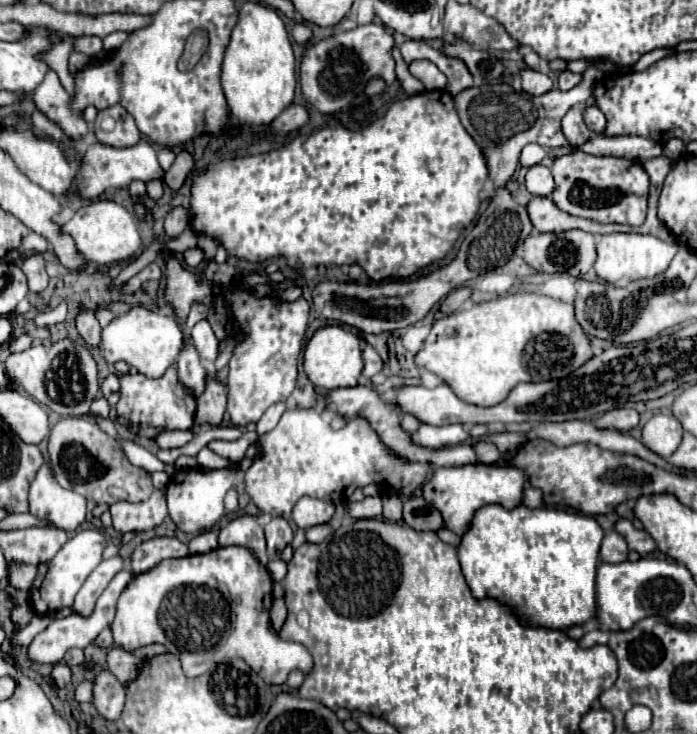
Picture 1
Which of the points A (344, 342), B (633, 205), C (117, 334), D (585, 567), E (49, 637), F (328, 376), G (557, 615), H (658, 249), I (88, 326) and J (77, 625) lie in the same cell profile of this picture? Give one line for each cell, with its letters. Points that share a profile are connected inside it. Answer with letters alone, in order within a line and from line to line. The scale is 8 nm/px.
A F
B
C
D G
E J
H
I

